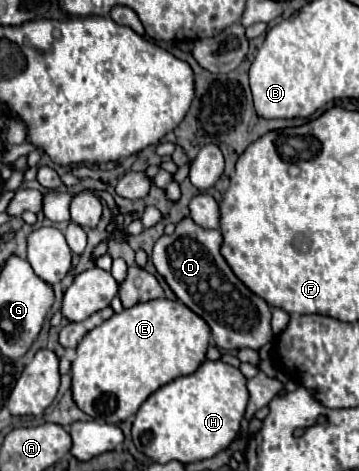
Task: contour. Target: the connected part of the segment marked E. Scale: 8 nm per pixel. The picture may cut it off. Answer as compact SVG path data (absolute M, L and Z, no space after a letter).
M154 299L146 303L138 303L122 313L110 317L96 329L84 335L84 339L76 347L76 361L72 363L72 395L76 405L88 413L92 419L116 425L118 421L128 419L138 411L138 407L162 385L194 373L206 359L206 351L210 345L210 327L208 323L190 311L180 301L170 299Z

